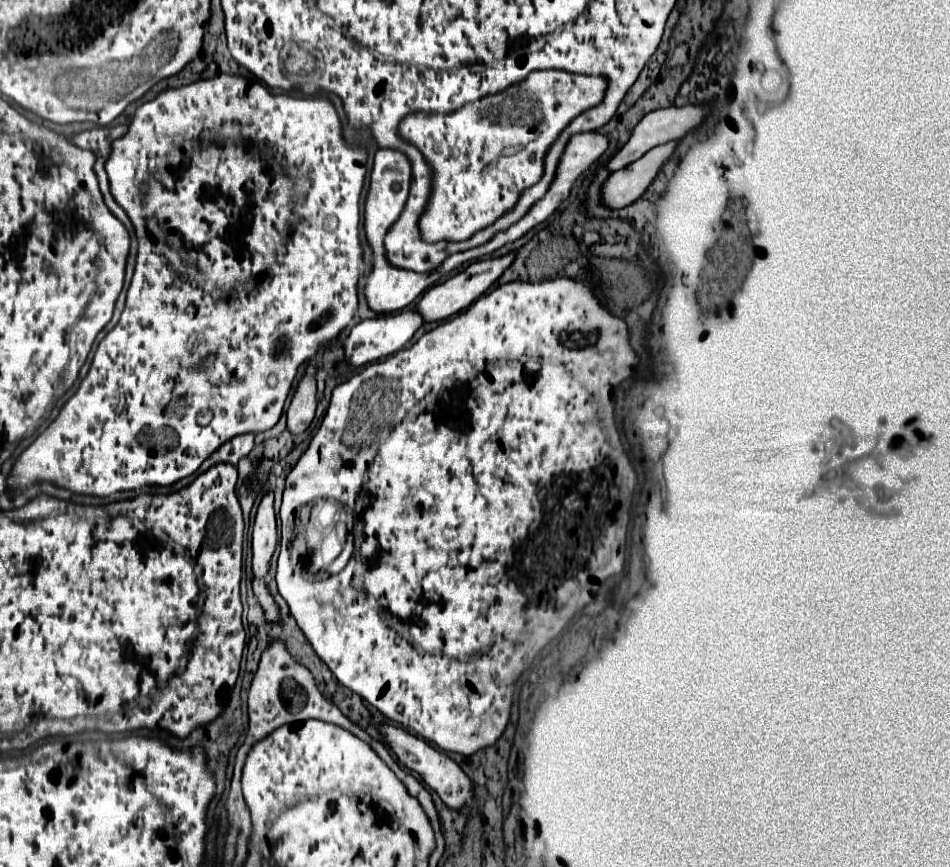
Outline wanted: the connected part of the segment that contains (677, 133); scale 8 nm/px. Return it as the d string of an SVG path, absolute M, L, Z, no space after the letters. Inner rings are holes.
M685 105L685 107L667 107L667 109L657 109L657 111L647 113L647 115L635 125L635 129L633 129L629 141L609 159L607 169L609 169L609 171L619 171L619 169L627 167L629 163L637 161L639 157L643 157L643 155L645 155L647 151L651 151L653 147L665 145L665 143L669 143L669 141L675 141L675 139L685 137L691 129L695 129L695 127L703 121L703 117L707 115L707 111L709 111L709 109L707 109L705 105Z

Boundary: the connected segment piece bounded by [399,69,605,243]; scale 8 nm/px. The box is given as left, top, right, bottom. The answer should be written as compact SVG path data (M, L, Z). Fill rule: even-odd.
M549 69L549 71L541 71L541 73L531 73L525 81L515 83L513 89L505 89L505 93L499 93L499 95L493 95L493 97L483 97L481 101L475 101L473 105L465 105L465 109L459 109L457 113L451 113L451 115L445 115L445 117L433 117L431 113L413 113L413 115L405 117L405 121L401 121L401 129L399 129L401 137L405 137L407 141L413 141L419 147L419 151L429 161L429 165L433 167L433 173L435 173L433 193L431 193L429 205L427 205L427 209L421 215L421 221L419 221L423 239L429 241L429 243L435 243L435 241L463 241L463 239L469 239L477 229L483 229L485 225L491 225L497 217L501 217L501 213L505 213L505 209L513 209L513 201L517 201L517 197L521 195L521 189L527 189L529 185L535 185L541 179L545 149L549 149L549 145L557 139L557 133L561 133L561 129L565 129L565 125L569 125L569 121L573 117L577 117L577 113L583 113L585 109L591 109L593 105L597 105L597 101L601 101L603 93L605 93L605 81L601 81L601 77L577 77L573 73L557 73L557 71Z

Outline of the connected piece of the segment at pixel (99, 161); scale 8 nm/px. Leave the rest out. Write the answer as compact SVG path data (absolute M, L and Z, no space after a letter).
M113 125L113 127L95 127L89 131L81 131L73 137L69 137L69 141L81 149L89 149L95 153L95 175L99 179L99 187L107 189L107 179L103 173L103 163L107 161L109 155L109 147L111 141L115 141L119 135L125 133L125 125Z

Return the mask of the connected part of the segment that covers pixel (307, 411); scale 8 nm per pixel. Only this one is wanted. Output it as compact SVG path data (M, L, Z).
M307 369L305 377L301 379L295 397L287 409L287 429L293 435L303 433L313 417L315 417L315 407L317 407L317 399L315 399L317 387L315 387L315 369Z

